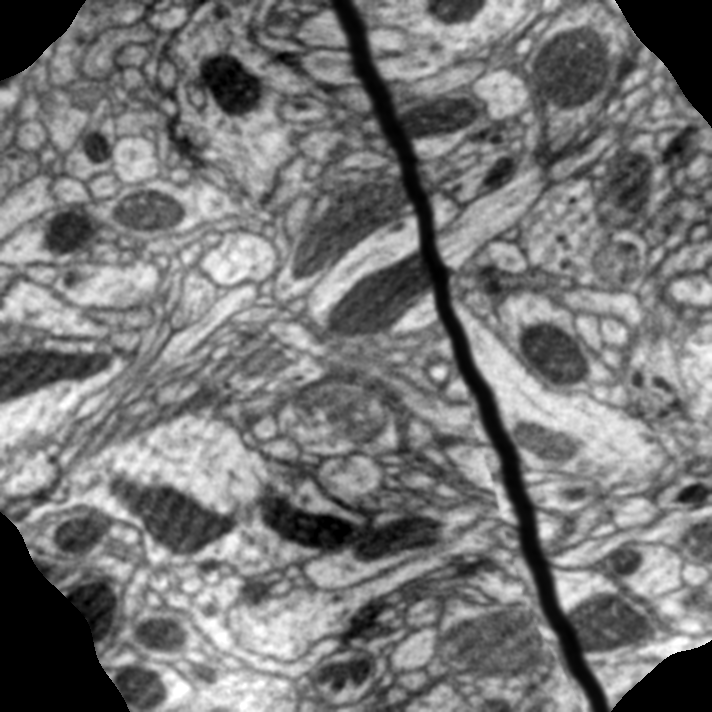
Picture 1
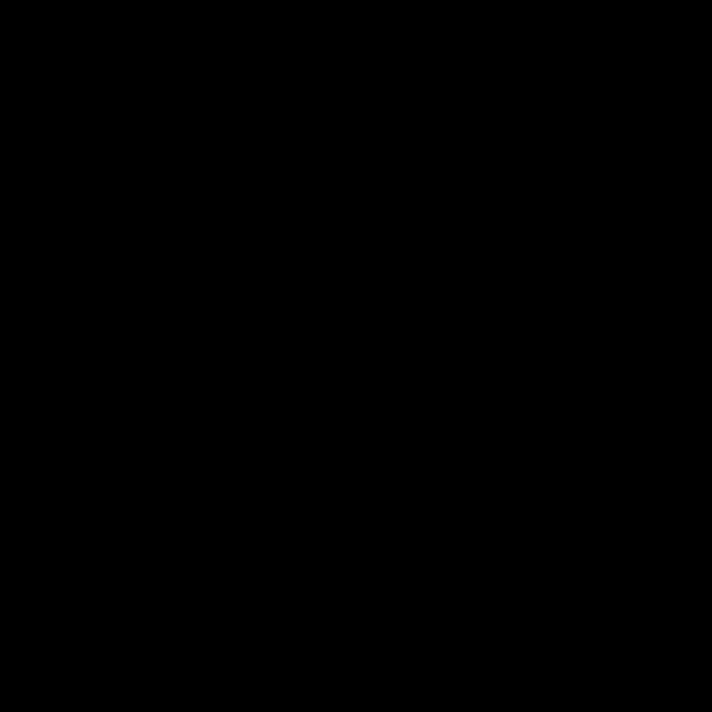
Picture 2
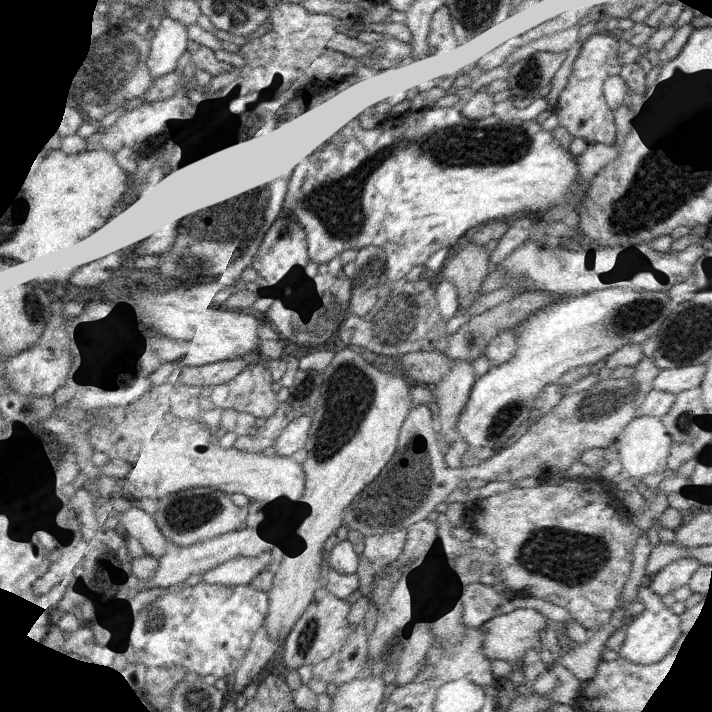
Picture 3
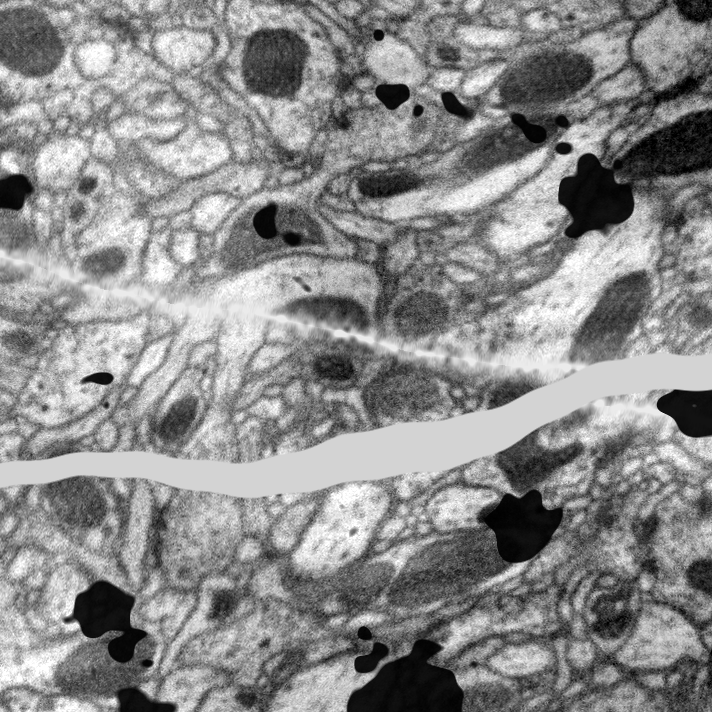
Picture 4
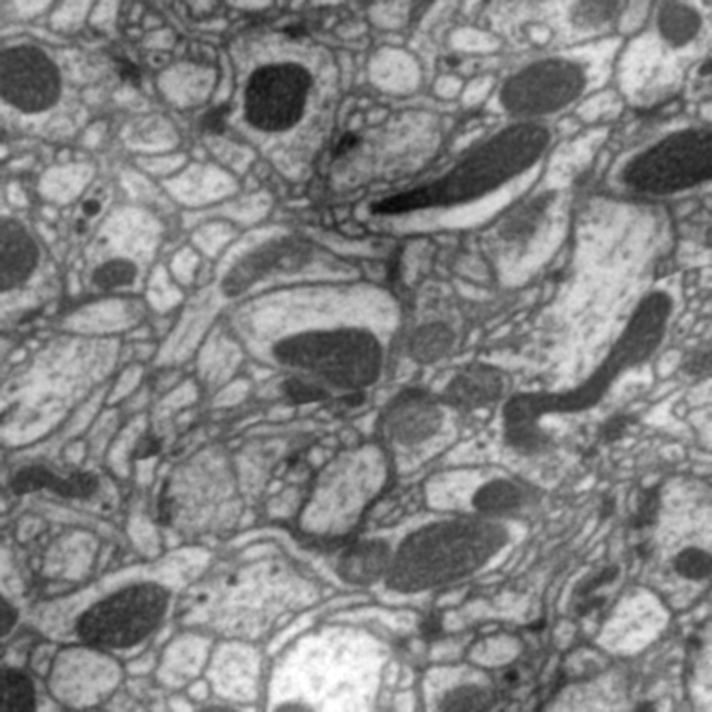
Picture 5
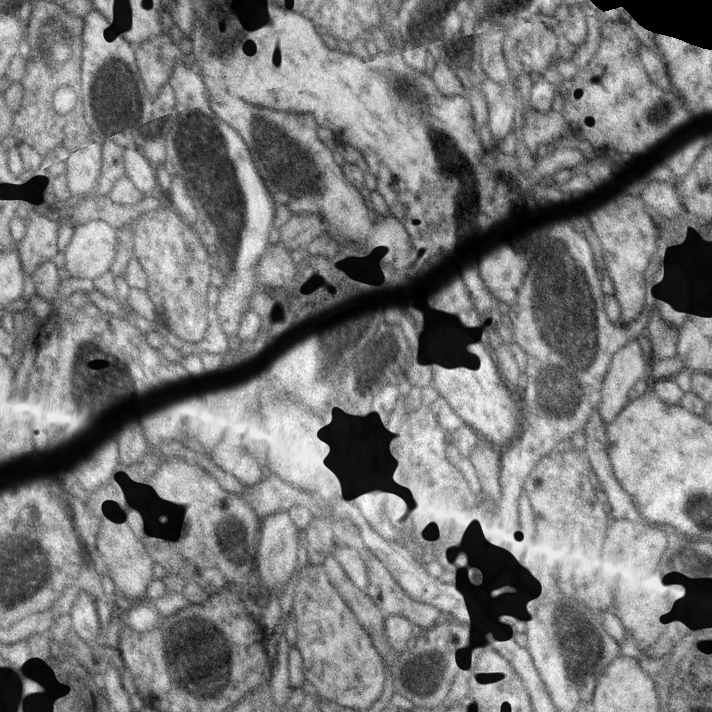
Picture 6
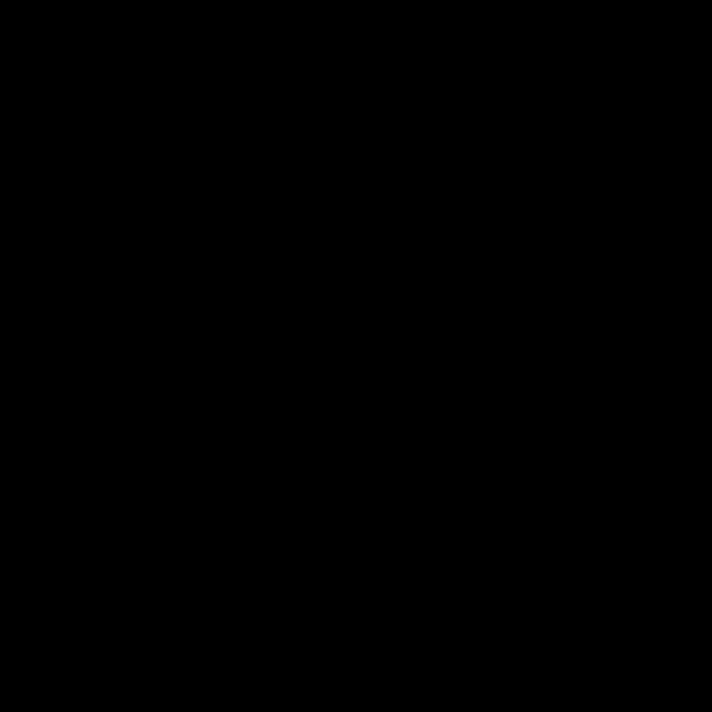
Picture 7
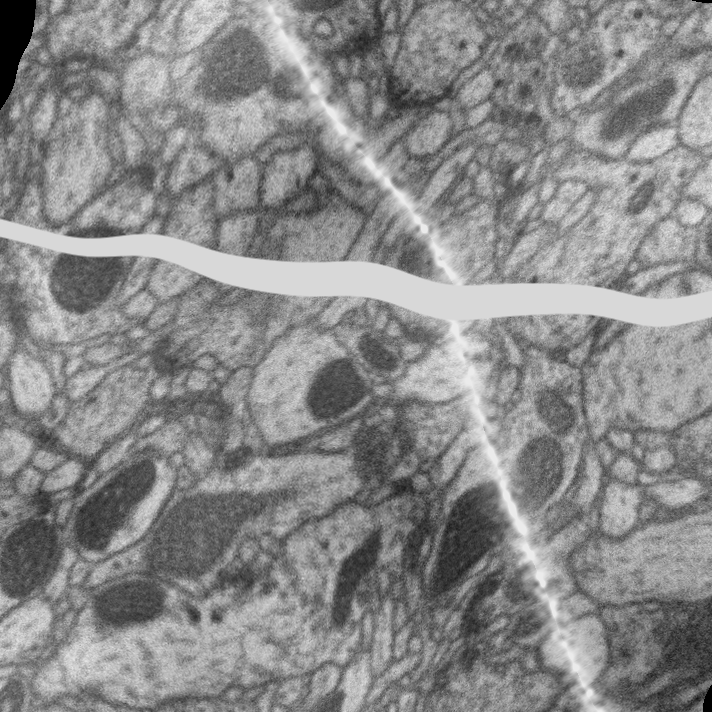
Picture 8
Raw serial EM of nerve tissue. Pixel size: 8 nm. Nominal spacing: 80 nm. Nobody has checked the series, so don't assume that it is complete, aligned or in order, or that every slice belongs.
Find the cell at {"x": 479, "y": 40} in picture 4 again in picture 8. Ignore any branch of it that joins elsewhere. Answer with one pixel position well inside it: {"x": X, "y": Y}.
{"x": 12, "y": 449}

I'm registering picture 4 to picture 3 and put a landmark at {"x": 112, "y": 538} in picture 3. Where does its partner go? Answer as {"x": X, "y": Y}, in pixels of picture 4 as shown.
{"x": 115, "y": 524}

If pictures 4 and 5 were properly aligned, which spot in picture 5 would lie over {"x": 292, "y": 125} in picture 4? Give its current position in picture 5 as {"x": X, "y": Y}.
{"x": 295, "y": 157}

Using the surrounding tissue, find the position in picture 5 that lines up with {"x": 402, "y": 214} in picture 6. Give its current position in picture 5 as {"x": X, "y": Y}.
{"x": 535, "y": 340}

